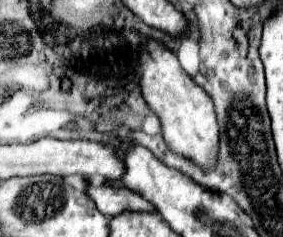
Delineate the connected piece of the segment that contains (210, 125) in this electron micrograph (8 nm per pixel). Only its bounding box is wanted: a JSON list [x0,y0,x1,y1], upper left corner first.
[139,41,219,169]

